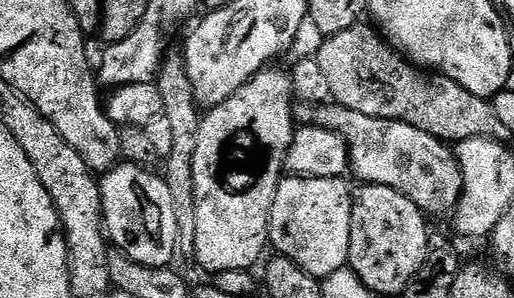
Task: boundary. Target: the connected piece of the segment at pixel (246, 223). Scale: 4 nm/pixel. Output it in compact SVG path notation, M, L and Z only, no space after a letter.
M276 67L262 69L257 75L253 75L246 83L235 92L225 103L212 105L202 114L199 130L197 131L197 147L193 154L193 187L195 188L196 201L196 241L194 245L193 259L204 269L208 275L224 273L225 271L241 271L242 269L254 270L254 265L259 260L264 260L263 252L268 252L269 238L271 235L271 208L273 199L277 195L277 187L285 173L287 152L293 143L293 135L297 128L295 114L293 112L293 94L291 92L291 79L286 72L283 73Z

